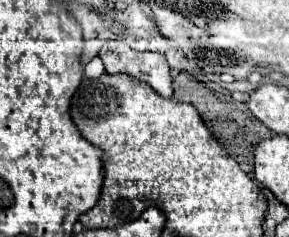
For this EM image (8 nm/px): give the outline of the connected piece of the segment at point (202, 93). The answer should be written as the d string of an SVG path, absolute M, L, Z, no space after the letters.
M182 71L174 77L172 81L172 87L174 87L174 99L176 101L186 101L186 103L192 103L204 125L208 127L208 131L216 137L216 141L228 151L228 155L232 155L238 163L252 163L252 155L254 155L254 147L260 143L260 139L270 139L272 137L272 131L268 127L262 125L262 121L258 121L250 109L246 107L246 103L240 103L240 101L234 101L230 95L224 95L224 93L216 93L212 89L208 89L202 81L194 79L194 75Z

